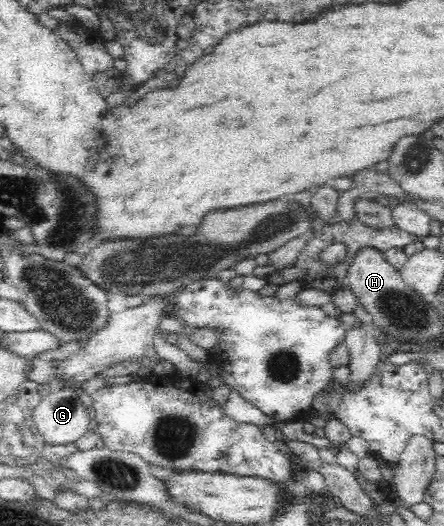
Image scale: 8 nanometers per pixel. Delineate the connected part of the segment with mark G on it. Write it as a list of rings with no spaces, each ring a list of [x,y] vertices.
[[[55,388],[51,393],[41,398],[32,411],[32,418],[35,421],[34,429],[42,435],[45,443],[68,444],[77,441],[89,430],[92,414],[91,409],[77,398],[75,390]]]

